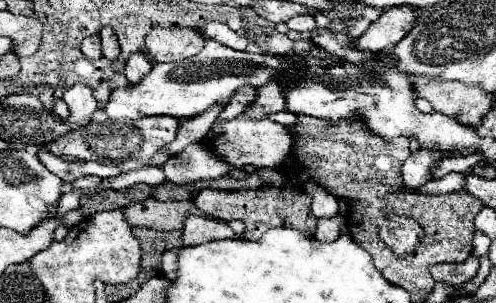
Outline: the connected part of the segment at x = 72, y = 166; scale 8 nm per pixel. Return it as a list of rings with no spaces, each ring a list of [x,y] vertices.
[[[44,150],[38,152],[38,158],[44,162],[44,166],[62,178],[62,182],[66,184],[74,184],[74,180],[82,178],[82,176],[100,176],[100,178],[108,178],[108,176],[116,176],[120,174],[120,170],[114,166],[114,164],[100,164],[100,162],[84,162],[84,160],[78,160],[78,162],[66,162],[58,156],[52,156]]]

